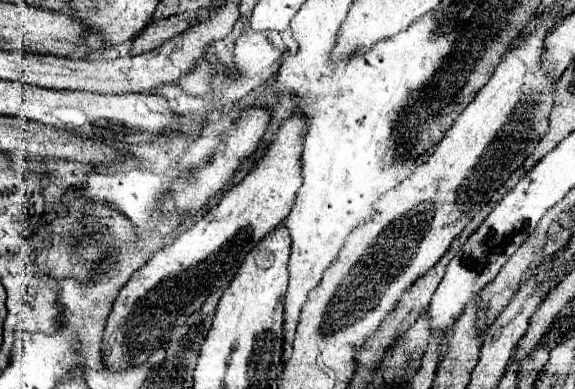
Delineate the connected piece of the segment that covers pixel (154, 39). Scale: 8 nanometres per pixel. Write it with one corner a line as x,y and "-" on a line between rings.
171,16
171,18
165,18
165,20
155,20
155,22
151,22
143,30
143,34
139,34
133,40
131,54
143,54
143,52
155,50
165,40
169,40
171,36
175,36
175,34
187,30
187,28
189,28
189,22
185,18
181,18
181,16

